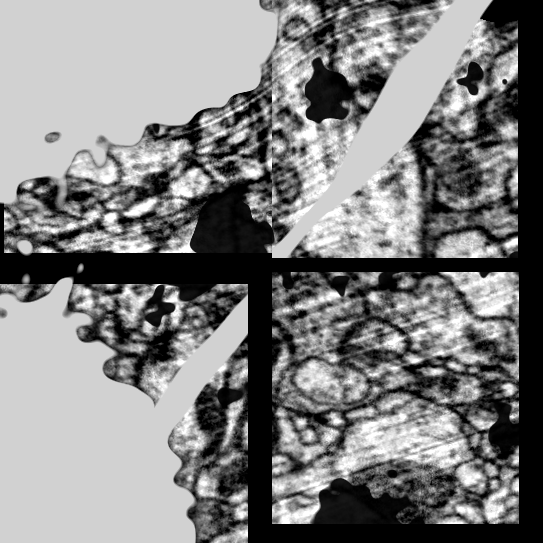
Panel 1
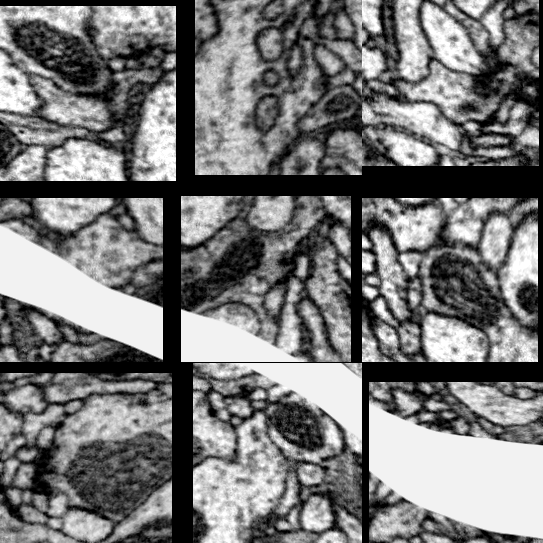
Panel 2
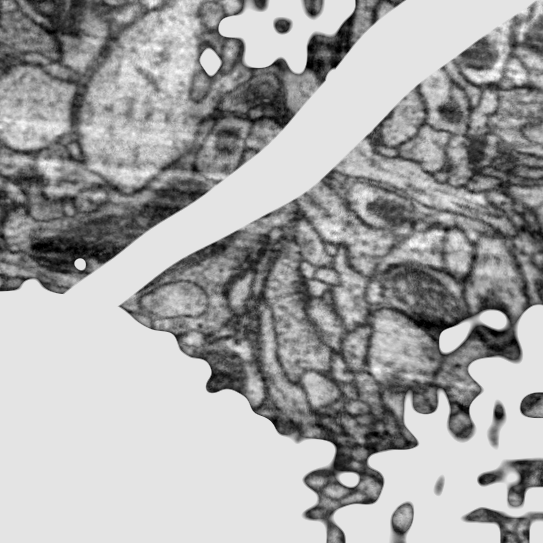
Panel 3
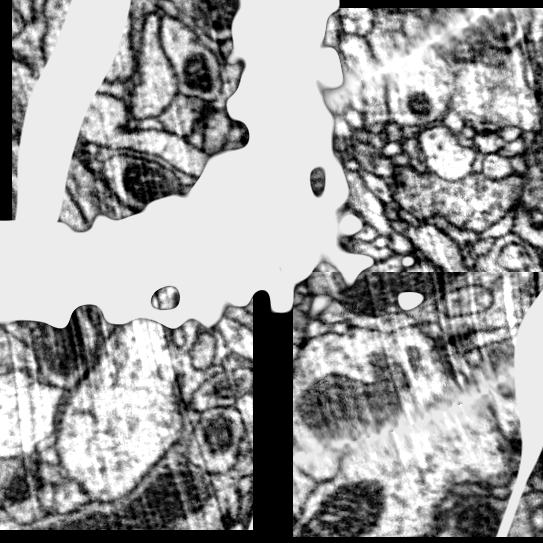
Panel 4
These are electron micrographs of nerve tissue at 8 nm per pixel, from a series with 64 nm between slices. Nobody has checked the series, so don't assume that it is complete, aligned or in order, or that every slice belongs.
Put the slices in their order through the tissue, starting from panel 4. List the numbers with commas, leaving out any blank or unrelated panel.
4, 3, 2, 1

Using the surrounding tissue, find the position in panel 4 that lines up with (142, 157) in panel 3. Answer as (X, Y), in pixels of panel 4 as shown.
(129, 455)

